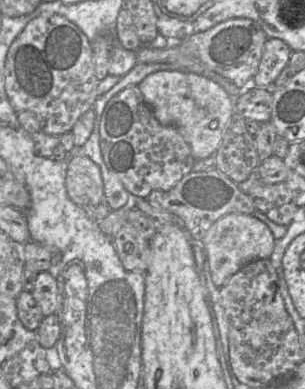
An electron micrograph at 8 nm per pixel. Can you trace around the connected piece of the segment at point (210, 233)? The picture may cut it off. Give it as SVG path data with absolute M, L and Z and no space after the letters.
M230 213L213 223L202 239L202 245L212 282L220 288L246 263L257 259L268 259L273 252L275 239L267 225L256 217Z

